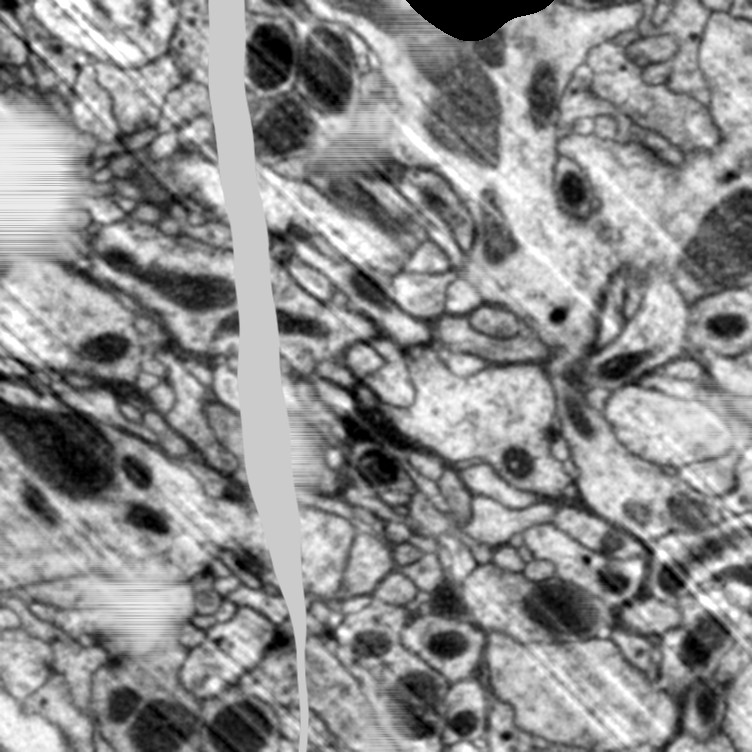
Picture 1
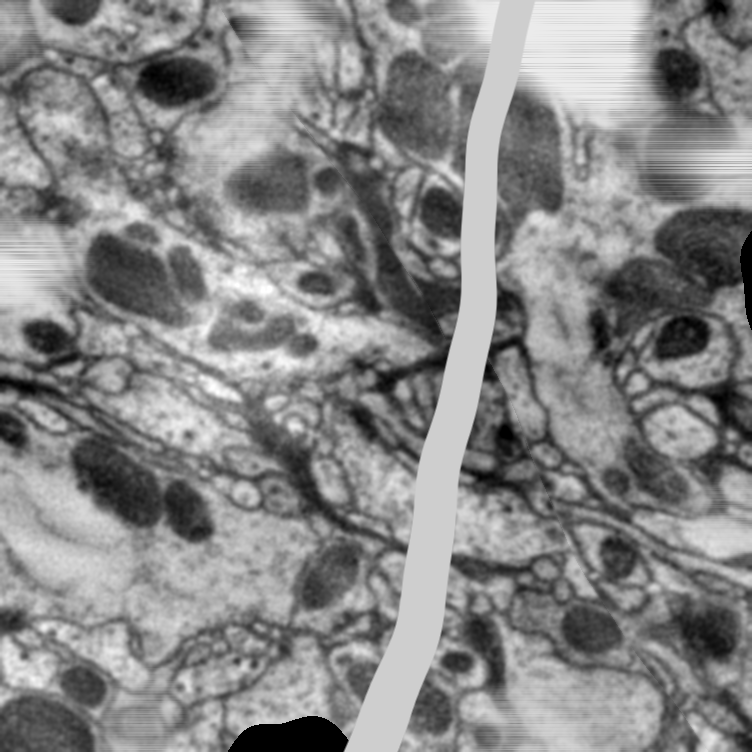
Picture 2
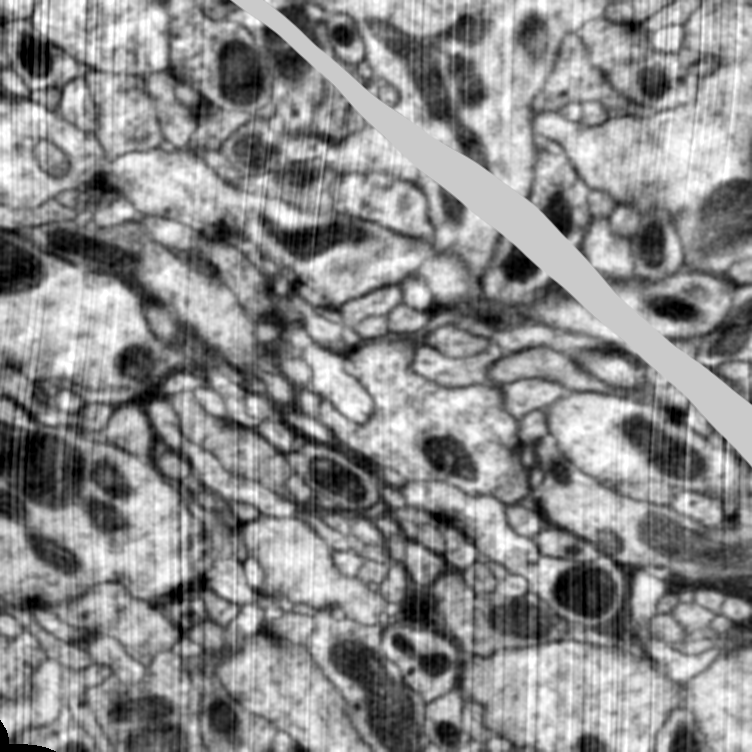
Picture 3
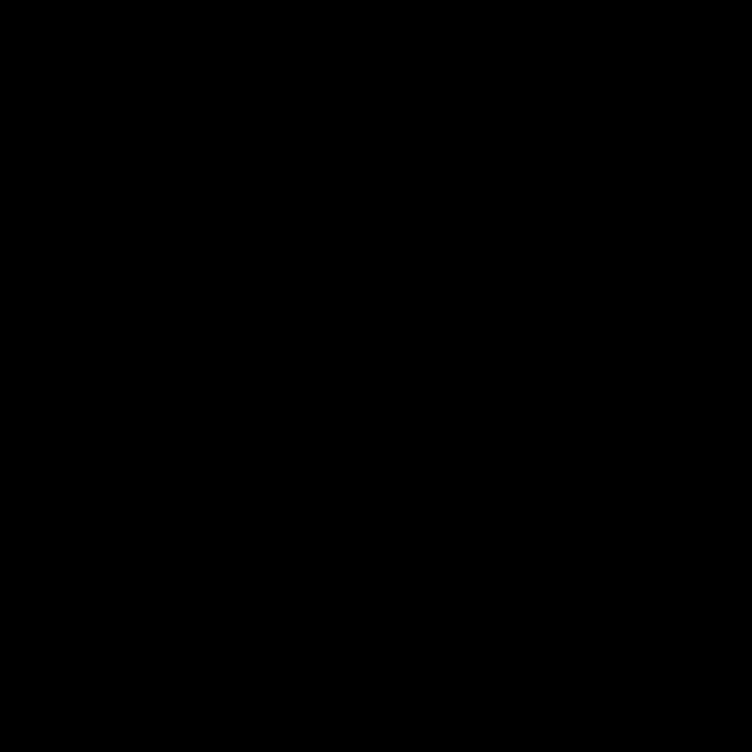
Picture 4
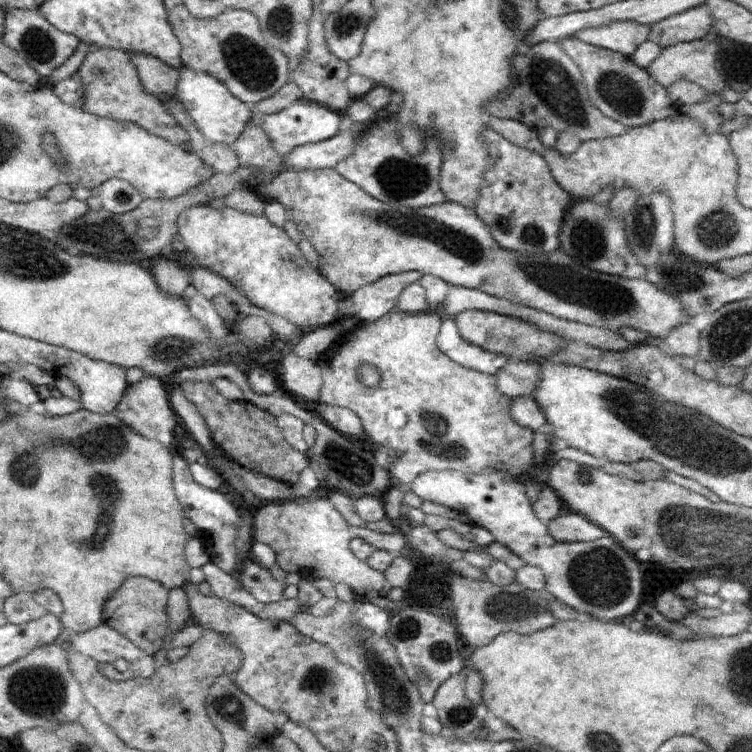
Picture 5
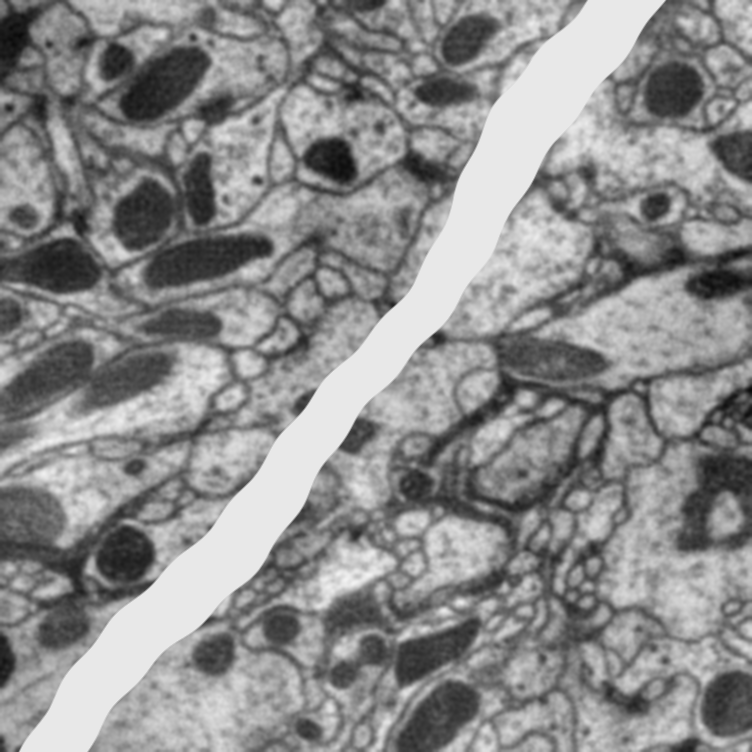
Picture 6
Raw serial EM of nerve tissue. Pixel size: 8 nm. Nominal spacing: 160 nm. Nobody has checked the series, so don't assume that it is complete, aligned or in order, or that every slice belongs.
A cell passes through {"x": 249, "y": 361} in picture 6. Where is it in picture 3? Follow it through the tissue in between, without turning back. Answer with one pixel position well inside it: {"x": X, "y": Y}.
{"x": 530, "y": 396}

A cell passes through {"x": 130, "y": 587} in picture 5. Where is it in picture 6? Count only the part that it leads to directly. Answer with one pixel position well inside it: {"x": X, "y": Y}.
{"x": 627, "y": 631}

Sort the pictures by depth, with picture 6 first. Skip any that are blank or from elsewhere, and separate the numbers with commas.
6, 5, 3, 1, 2

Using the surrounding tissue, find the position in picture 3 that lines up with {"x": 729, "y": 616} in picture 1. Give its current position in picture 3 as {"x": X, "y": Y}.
{"x": 711, "y": 625}

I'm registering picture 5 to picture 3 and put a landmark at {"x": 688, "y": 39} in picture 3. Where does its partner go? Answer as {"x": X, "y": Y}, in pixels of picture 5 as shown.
{"x": 664, "y": 67}

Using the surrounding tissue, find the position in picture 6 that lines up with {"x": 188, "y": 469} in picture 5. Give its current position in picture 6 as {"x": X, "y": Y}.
{"x": 590, "y": 489}

